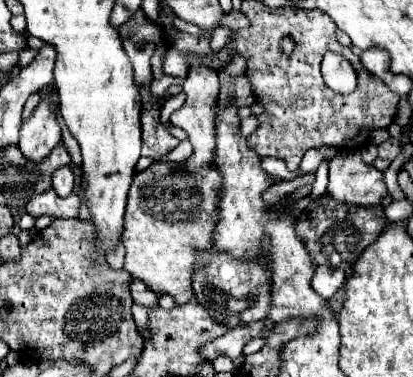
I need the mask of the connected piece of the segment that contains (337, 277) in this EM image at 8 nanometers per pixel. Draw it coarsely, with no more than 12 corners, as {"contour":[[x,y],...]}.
{"contour":[[317,266],[313,288],[323,298],[343,286],[345,272]]}

